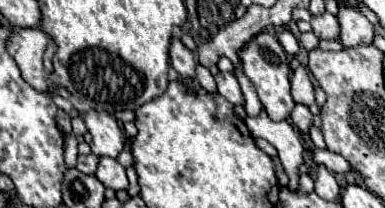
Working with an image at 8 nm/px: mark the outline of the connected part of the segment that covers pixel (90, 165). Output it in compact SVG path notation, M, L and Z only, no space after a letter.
M88 154L88 156L78 156L78 164L76 168L82 172L82 174L94 174L96 172L96 166L98 166L98 156L96 154Z

